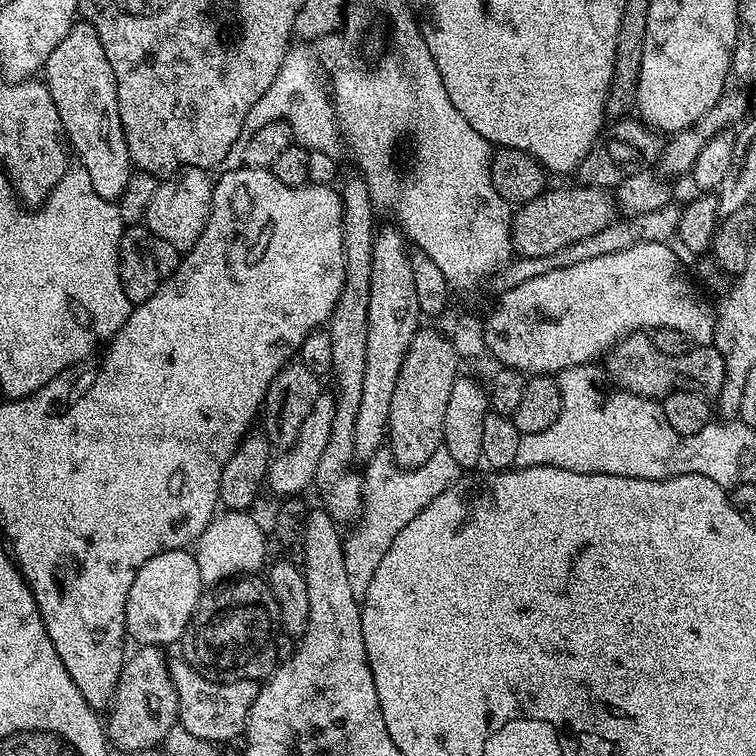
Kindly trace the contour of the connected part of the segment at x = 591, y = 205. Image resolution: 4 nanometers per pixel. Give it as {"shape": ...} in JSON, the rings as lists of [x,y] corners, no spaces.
{"shape":[[[549,187],[538,198],[515,209],[512,218],[512,250],[516,256],[542,258],[542,254],[554,254],[554,250],[562,250],[562,246],[570,246],[570,242],[582,242],[582,238],[590,238],[590,234],[598,234],[598,230],[612,223],[614,200],[605,189],[575,187]]]}

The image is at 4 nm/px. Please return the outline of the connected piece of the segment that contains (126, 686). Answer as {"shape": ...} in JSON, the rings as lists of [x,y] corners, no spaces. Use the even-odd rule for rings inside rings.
{"shape":[[[146,644],[135,650],[137,652],[133,656],[131,653],[124,661],[116,692],[106,712],[107,739],[111,747],[120,752],[144,752],[159,744],[161,747],[180,718],[178,690],[174,690],[174,682],[170,678],[170,660],[164,657],[165,649]]]}

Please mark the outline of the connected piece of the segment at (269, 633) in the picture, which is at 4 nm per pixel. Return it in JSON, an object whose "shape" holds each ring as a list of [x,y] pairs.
{"shape":[[[249,574],[243,578],[233,579],[231,582],[225,582],[219,586],[213,587],[211,590],[205,591],[200,597],[198,606],[194,610],[194,614],[188,623],[188,629],[184,631],[182,641],[182,659],[190,666],[194,666],[194,670],[198,670],[203,675],[214,680],[255,680],[263,682],[268,679],[276,670],[277,660],[275,656],[275,638],[280,628],[280,615],[278,614],[278,602],[274,602],[274,594],[269,590],[267,583],[263,579],[257,578],[255,575]]]}

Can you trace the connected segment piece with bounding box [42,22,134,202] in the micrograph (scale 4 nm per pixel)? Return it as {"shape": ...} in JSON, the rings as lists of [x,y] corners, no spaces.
{"shape":[[[77,22],[72,29],[54,46],[54,54],[44,63],[42,79],[48,85],[50,98],[54,98],[54,106],[58,106],[58,118],[64,127],[64,135],[71,151],[78,159],[79,167],[90,174],[90,186],[94,186],[94,194],[106,198],[110,202],[119,201],[122,190],[126,190],[126,182],[130,182],[134,165],[128,147],[126,134],[122,126],[122,118],[118,114],[118,86],[114,78],[114,70],[110,70],[110,61],[106,59],[106,50],[102,50],[102,38],[87,22]]]}

